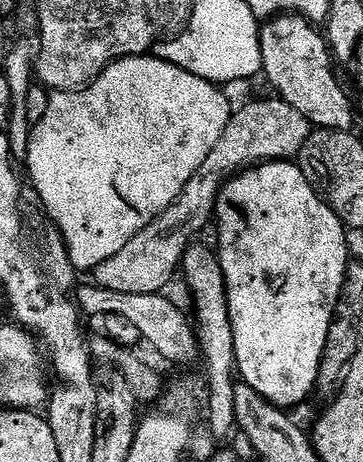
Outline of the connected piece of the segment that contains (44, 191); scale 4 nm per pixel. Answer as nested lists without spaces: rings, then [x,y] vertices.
[[[147,53],[110,63],[94,78],[94,82],[90,86],[84,87],[80,91],[56,91],[51,94],[44,117],[40,117],[40,121],[33,124],[30,132],[30,144],[24,167],[27,167],[25,170],[28,172],[29,186],[34,188],[34,192],[40,197],[42,208],[46,210],[46,214],[58,226],[58,232],[62,234],[62,240],[68,249],[70,264],[74,266],[75,272],[93,272],[94,267],[100,265],[100,261],[120,253],[120,249],[124,249],[124,245],[128,245],[128,241],[132,241],[132,237],[136,237],[136,233],[143,231],[156,216],[164,213],[164,209],[168,209],[168,205],[172,205],[172,201],[176,201],[176,197],[180,197],[180,193],[184,189],[184,185],[188,185],[192,173],[196,173],[196,169],[200,169],[200,165],[204,165],[204,161],[208,161],[208,153],[212,153],[212,149],[216,149],[216,141],[220,141],[224,129],[228,129],[232,106],[230,107],[229,97],[222,91],[225,90],[219,84],[196,77],[196,73],[188,73],[188,69],[180,69],[168,61]]]

